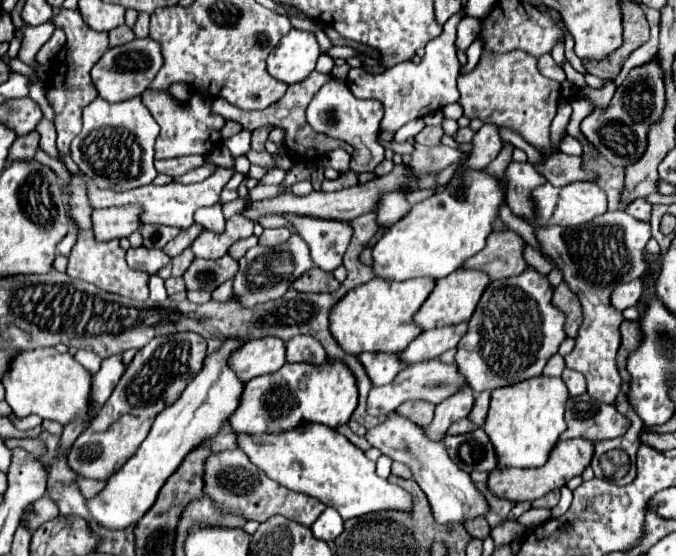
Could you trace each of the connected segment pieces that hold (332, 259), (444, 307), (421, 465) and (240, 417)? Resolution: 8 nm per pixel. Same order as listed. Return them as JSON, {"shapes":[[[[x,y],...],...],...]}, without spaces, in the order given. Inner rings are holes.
{"shapes":[[[[292,217],[288,219],[296,225],[298,235],[310,247],[310,255],[316,267],[332,273],[342,265],[342,257],[352,237],[352,229],[344,221],[322,221],[308,217]]],[[[460,269],[456,275],[448,275],[448,279],[438,279],[434,291],[430,297],[424,301],[420,311],[416,313],[414,321],[422,327],[422,331],[432,329],[432,327],[442,327],[442,325],[456,325],[462,323],[464,319],[470,319],[484,289],[490,285],[490,277],[484,271],[470,271],[470,269]]],[[[390,413],[382,425],[368,429],[364,437],[372,447],[380,449],[382,455],[388,455],[390,459],[400,461],[412,469],[414,481],[420,485],[420,489],[426,493],[426,497],[430,501],[436,523],[440,523],[440,525],[460,523],[462,525],[464,521],[470,521],[476,517],[486,517],[486,513],[490,511],[488,501],[476,489],[476,485],[472,483],[468,473],[460,471],[456,467],[456,463],[452,463],[452,459],[448,459],[448,453],[444,451],[442,441],[432,443],[430,439],[424,439],[424,431],[420,427],[412,427],[412,423],[408,423],[408,419],[400,419],[400,415]]],[[[326,361],[324,365],[310,363],[286,363],[280,371],[256,377],[246,383],[244,395],[236,415],[232,415],[230,427],[234,433],[272,433],[288,431],[300,423],[322,423],[332,429],[348,423],[358,405],[358,387],[354,373],[346,363]]]]}

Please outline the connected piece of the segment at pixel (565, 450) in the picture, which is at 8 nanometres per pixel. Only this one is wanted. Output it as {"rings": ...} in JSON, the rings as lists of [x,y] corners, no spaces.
{"rings":[[[568,439],[568,441],[558,441],[554,447],[548,463],[538,469],[494,469],[488,479],[488,487],[494,495],[510,501],[534,501],[544,497],[546,493],[564,487],[572,477],[582,475],[582,471],[590,465],[594,455],[594,443],[588,443],[586,439]]]}

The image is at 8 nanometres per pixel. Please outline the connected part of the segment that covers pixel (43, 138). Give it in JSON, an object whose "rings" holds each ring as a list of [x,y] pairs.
{"rings":[[[42,119],[40,125],[36,125],[36,131],[40,133],[40,147],[52,155],[52,157],[58,157],[58,151],[56,151],[56,129],[54,129],[54,123],[48,121],[48,119]]]}

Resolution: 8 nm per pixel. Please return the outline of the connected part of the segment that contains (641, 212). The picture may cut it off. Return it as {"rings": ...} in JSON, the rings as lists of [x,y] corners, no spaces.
{"rings":[[[636,199],[626,207],[626,213],[640,219],[640,221],[650,221],[650,213],[652,213],[652,205],[646,199]]]}

